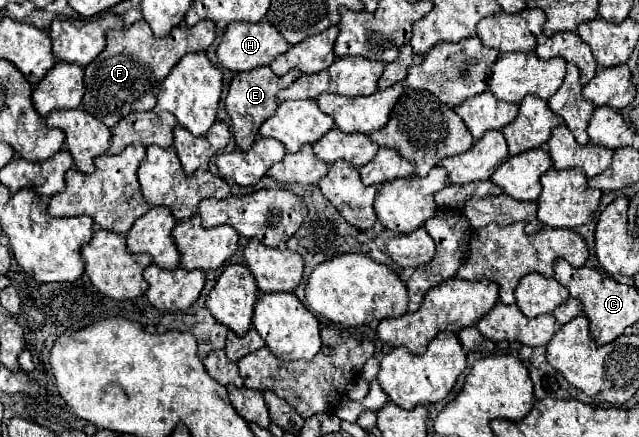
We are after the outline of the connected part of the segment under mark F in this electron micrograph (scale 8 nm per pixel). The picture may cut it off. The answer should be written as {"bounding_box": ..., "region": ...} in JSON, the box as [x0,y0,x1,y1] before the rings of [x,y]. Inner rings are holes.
{"bounding_box":[80,20,216,128],"region":[[[140,20],[122,30],[114,44],[114,30],[106,34],[106,48],[94,60],[94,64],[86,66],[86,94],[80,104],[82,110],[102,120],[108,128],[118,124],[124,116],[138,110],[152,110],[156,104],[156,94],[162,80],[170,74],[172,66],[188,52],[206,50],[216,38],[216,24],[212,20],[198,22],[196,26],[176,26],[168,36],[154,38],[150,26]]]}

